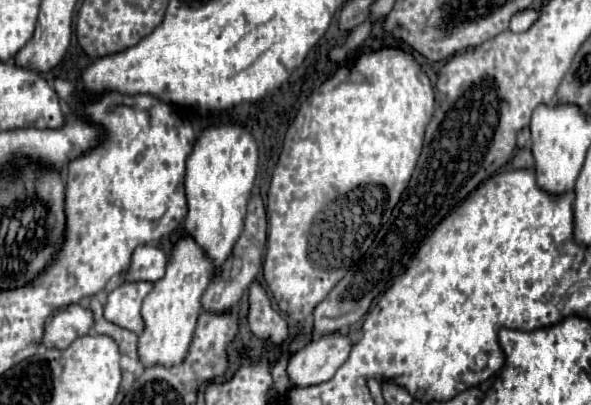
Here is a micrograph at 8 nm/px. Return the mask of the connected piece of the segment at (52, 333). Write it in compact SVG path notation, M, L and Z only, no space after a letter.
M77 303L67 305L63 309L53 311L51 317L47 317L41 343L47 349L67 349L71 341L75 341L79 335L87 335L91 327L93 327L93 313L89 309L83 309Z

